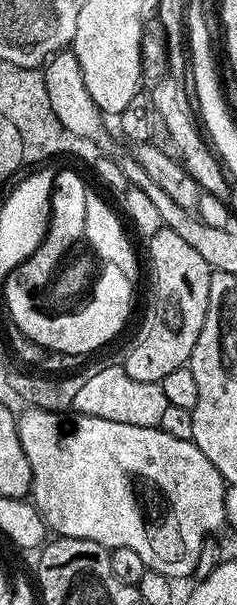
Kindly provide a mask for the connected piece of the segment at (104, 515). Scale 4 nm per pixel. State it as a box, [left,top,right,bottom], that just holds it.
[17,408,218,580]

